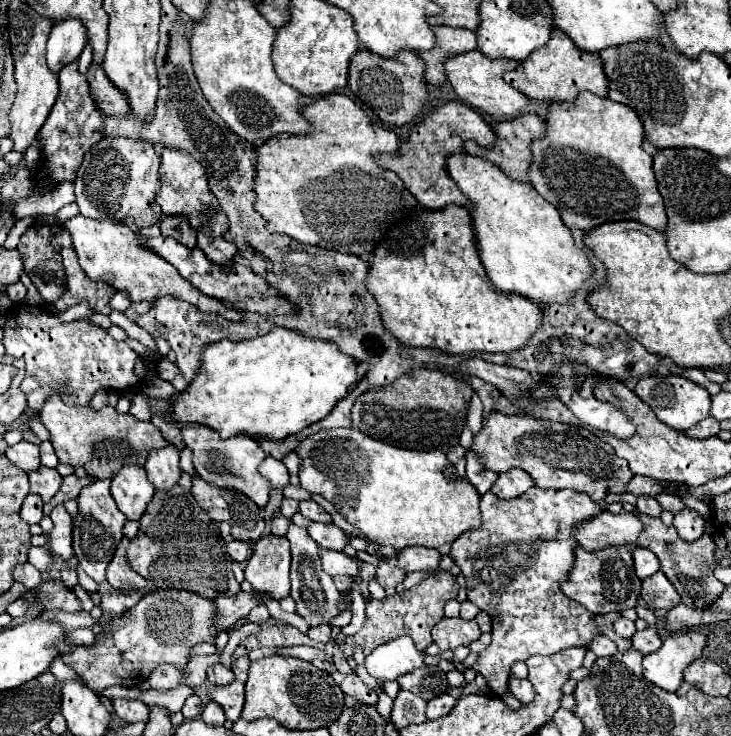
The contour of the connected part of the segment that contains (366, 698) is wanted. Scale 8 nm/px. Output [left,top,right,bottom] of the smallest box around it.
[341,673,377,705]

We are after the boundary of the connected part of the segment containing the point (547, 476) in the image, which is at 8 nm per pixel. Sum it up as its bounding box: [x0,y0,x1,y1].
[471,411,633,503]

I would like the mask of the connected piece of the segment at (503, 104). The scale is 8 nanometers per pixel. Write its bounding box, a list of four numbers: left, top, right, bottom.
[445,49,527,119]

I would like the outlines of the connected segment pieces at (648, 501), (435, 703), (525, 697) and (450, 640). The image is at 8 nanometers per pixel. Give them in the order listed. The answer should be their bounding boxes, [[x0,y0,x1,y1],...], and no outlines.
[[637,495,663,517],[427,693,457,719],[509,679,535,705],[433,617,481,649]]

